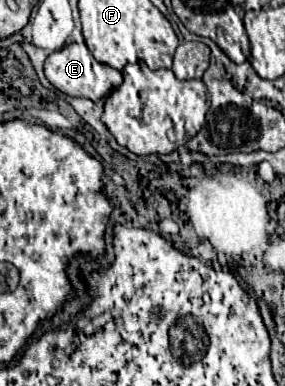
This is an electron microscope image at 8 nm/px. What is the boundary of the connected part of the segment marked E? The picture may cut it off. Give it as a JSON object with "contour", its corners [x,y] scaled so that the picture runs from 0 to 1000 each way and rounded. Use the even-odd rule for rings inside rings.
{"contour":[[[249,111],[158,153],[158,194],[193,231],[207,231],[228,246],[295,251],[326,264],[340,264],[344,254],[361,254],[432,212],[428,181],[340,161],[298,111]]]}

